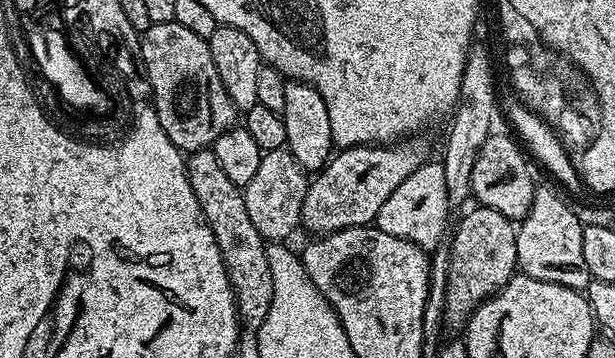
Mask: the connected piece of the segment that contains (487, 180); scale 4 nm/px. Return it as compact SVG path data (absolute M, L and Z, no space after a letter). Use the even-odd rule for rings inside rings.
M492 134L481 146L477 160L473 162L471 194L482 207L497 210L497 213L503 214L505 218L518 222L527 217L535 197L537 181L531 177L531 172L527 169L529 160L524 149L510 135L508 136Z

